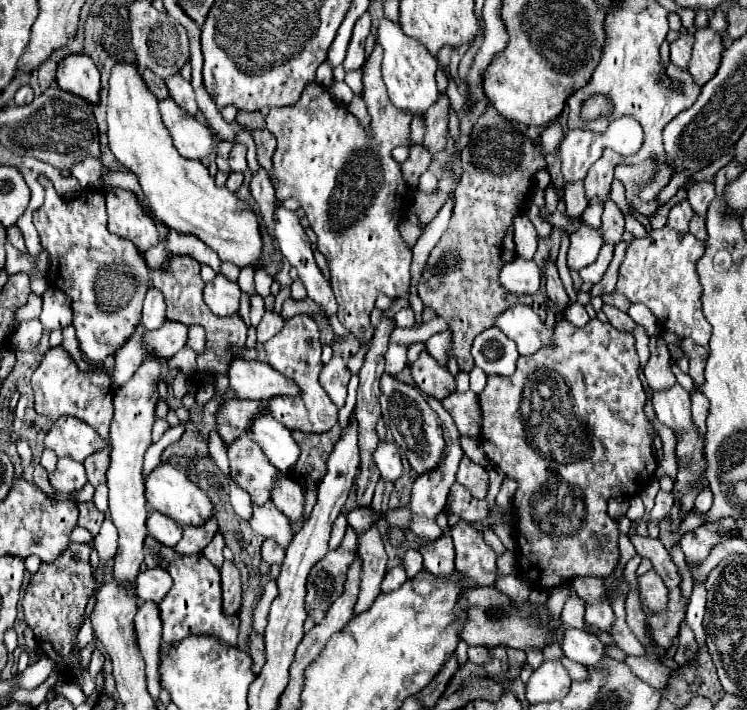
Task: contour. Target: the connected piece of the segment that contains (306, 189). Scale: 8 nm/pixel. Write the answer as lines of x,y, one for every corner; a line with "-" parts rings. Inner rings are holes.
376,43
370,59
362,69
362,99
366,101
368,113
372,117
372,139
368,139
366,131
358,125
358,119
348,109
338,107
332,97
326,95
326,89
322,89
318,83
310,83
294,107
272,107
266,117
266,127
278,141
276,153
272,157
272,169
268,173
276,189
276,199
286,201
294,197
302,205
308,225
318,237
318,251
326,257
328,263
330,283
338,303
337,316
342,325
352,335
356,335
360,345
366,345
372,339
374,325
370,323
370,313
374,309
376,297
404,297
408,293
412,263
412,249
406,247
398,233
398,221
410,207
410,187
402,179
400,165
392,159
392,149
396,145
408,145
412,117
392,107
386,85
382,81
380,63
382,47

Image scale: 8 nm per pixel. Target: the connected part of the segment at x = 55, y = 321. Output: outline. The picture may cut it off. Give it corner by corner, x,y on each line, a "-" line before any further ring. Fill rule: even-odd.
48,287
42,295
42,313
40,323
46,331
64,329
72,323
72,307
70,299
58,291
58,287

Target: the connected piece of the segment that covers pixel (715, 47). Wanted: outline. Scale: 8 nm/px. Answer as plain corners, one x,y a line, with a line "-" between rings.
710,27
698,29
694,33
694,47
692,47
692,59
688,65
688,71
694,75
694,81
702,87
712,79
720,65
724,45
720,33
712,31

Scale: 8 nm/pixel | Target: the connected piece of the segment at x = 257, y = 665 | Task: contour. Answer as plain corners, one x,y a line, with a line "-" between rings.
258,633
250,635
250,655
253,659
252,669
258,675
266,662
264,639

